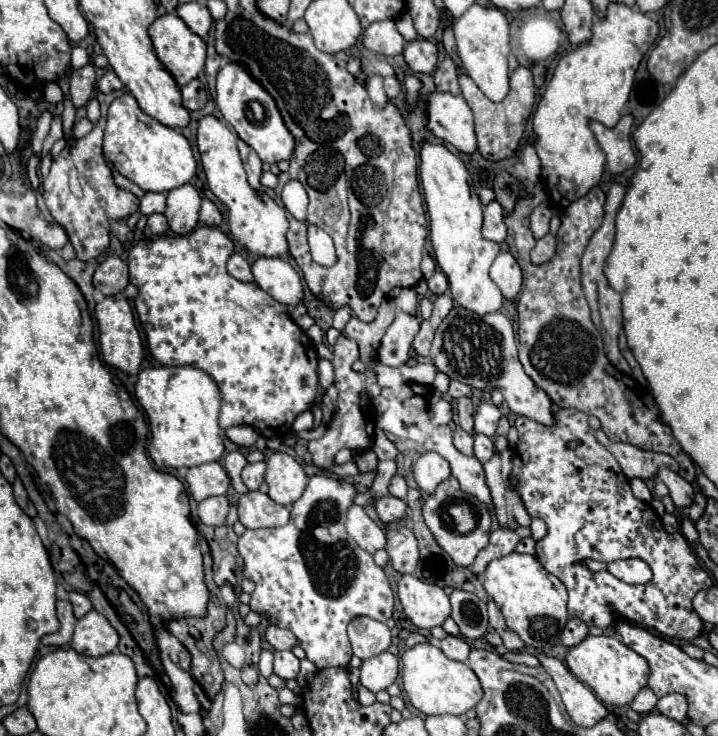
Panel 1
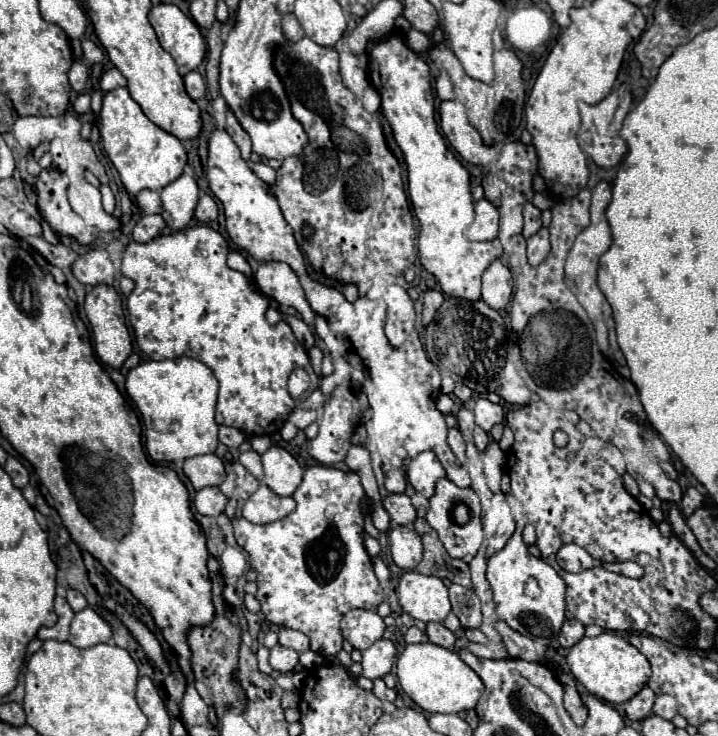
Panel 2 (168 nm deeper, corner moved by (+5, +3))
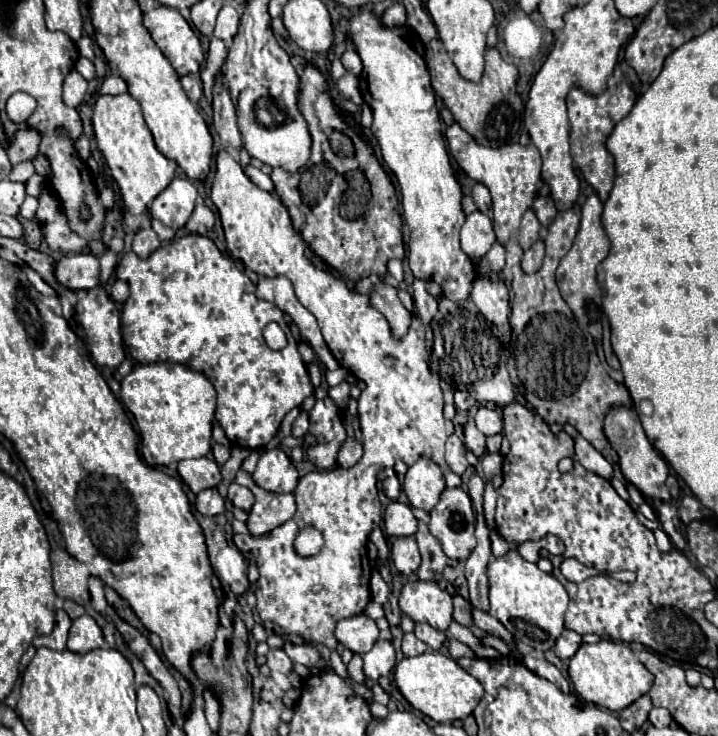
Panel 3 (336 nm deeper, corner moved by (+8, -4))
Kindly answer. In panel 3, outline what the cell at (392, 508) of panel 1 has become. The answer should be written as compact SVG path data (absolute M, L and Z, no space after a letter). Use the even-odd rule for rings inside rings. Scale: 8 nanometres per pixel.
M390 501L384 511L384 531L394 537L408 537L414 535L418 529L418 521L412 515L410 505L400 501Z

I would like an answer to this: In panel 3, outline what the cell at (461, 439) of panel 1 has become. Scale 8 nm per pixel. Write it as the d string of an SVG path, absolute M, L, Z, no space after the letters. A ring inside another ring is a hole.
M456 435L448 437L444 461L446 461L446 465L450 467L452 473L456 473L456 475L464 473L464 469L468 467L468 463L466 463L466 457L464 457L464 443L462 443L460 437L456 437Z

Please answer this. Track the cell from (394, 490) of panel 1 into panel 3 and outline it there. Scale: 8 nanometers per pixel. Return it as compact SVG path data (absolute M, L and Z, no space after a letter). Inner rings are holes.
M396 475L384 479L382 487L384 487L384 493L386 493L386 495L388 495L388 497L390 497L391 500L397 500L400 496L401 484Z

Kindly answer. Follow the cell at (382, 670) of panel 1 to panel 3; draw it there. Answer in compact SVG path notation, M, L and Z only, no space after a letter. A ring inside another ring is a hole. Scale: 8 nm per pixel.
M376 641L368 653L362 655L364 675L372 681L389 676L396 665L396 652L390 641Z

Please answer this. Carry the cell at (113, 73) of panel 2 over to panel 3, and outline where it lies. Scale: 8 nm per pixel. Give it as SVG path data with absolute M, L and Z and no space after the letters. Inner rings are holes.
M106 77L104 83L102 83L102 89L100 93L106 93L106 95L120 95L120 93L126 93L128 91L128 85L122 77Z

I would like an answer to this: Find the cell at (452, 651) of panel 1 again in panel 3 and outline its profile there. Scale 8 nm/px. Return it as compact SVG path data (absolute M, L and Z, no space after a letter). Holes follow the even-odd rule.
M418 623L418 625L414 627L414 635L416 635L420 641L424 641L430 649L440 649L440 647L444 645L444 641L446 641L446 633L430 627L428 623Z

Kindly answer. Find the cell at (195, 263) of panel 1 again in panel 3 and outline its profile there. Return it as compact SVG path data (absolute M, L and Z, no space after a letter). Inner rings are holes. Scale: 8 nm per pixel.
M184 235L158 247L148 259L140 259L132 251L124 253L116 267L116 277L130 289L122 309L124 344L130 356L137 363L170 361L200 371L218 393L216 421L232 445L248 449L264 447L276 435L282 417L292 407L302 405L310 379L306 365L298 355L296 339L284 321L284 313L274 303L258 299L254 295L256 285L248 275L242 273L232 259L222 257L208 237ZM272 321L276 321L288 335L288 345L280 351L270 349L262 339L264 325Z

